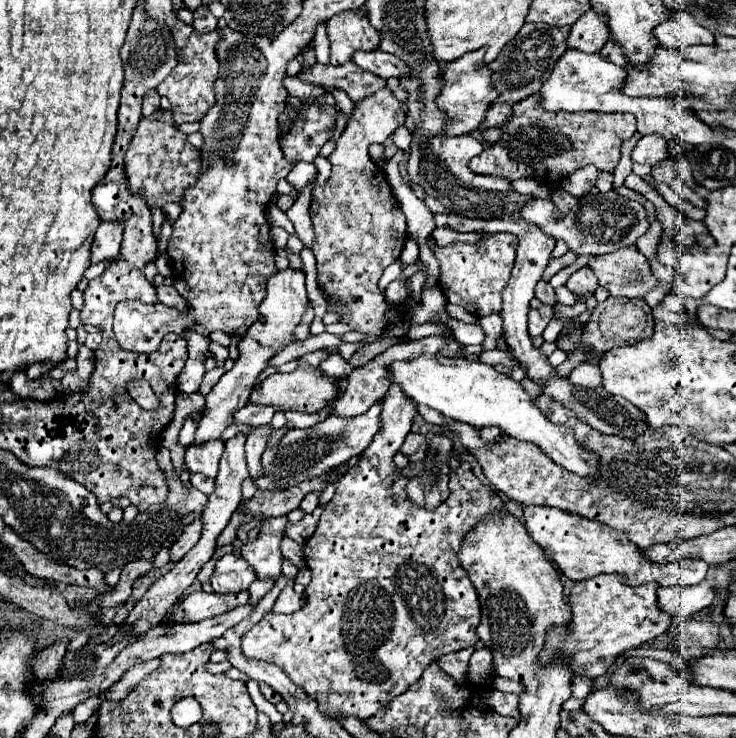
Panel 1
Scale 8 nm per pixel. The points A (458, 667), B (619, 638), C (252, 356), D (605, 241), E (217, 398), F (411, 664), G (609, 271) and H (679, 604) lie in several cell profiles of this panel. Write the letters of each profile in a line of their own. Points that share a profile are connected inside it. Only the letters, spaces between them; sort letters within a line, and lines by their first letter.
A
B
C E
D
F
G
H

